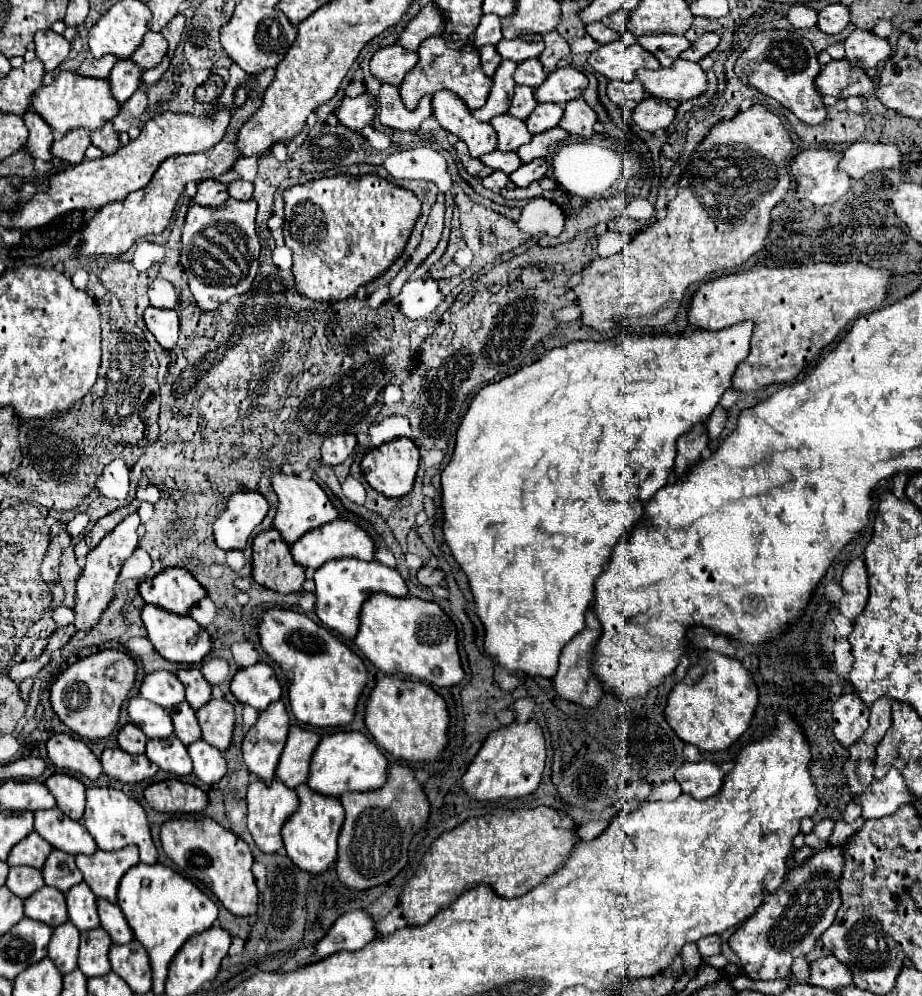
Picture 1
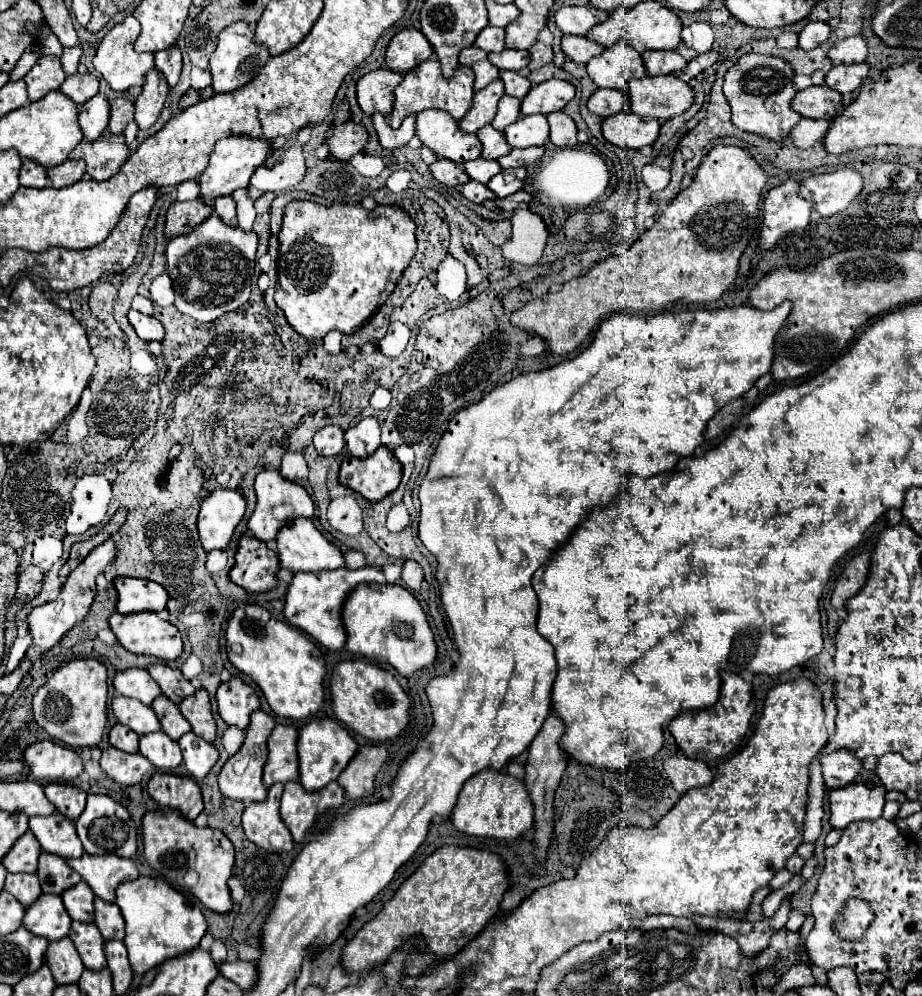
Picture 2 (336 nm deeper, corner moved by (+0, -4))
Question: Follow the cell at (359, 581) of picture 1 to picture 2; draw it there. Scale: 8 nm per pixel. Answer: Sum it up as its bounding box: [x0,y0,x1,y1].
[283,567,385,651]

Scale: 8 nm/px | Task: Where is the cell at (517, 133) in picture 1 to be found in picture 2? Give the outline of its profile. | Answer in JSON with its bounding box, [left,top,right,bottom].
[477,125,511,159]

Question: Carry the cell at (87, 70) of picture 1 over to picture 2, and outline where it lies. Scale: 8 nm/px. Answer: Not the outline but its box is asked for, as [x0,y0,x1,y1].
[59,73,99,105]

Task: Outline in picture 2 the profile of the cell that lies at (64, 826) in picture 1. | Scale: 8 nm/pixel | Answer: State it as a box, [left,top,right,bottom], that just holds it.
[29,813,83,857]

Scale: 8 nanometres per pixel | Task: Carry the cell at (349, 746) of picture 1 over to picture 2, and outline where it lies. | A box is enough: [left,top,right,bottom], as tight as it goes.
[297,717,357,791]

